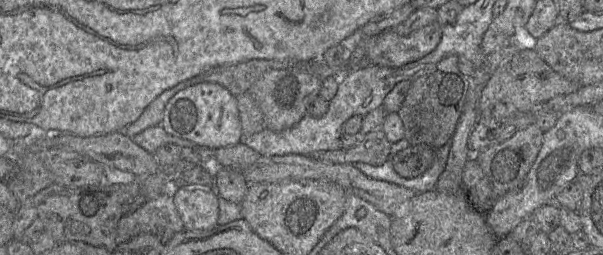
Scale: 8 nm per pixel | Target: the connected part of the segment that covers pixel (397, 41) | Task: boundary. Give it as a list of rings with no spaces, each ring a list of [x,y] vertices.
[[[437,21],[413,31],[407,36],[398,35],[394,30],[389,29],[366,39],[366,56],[373,65],[401,67],[432,52],[438,46],[441,37],[442,26]]]

